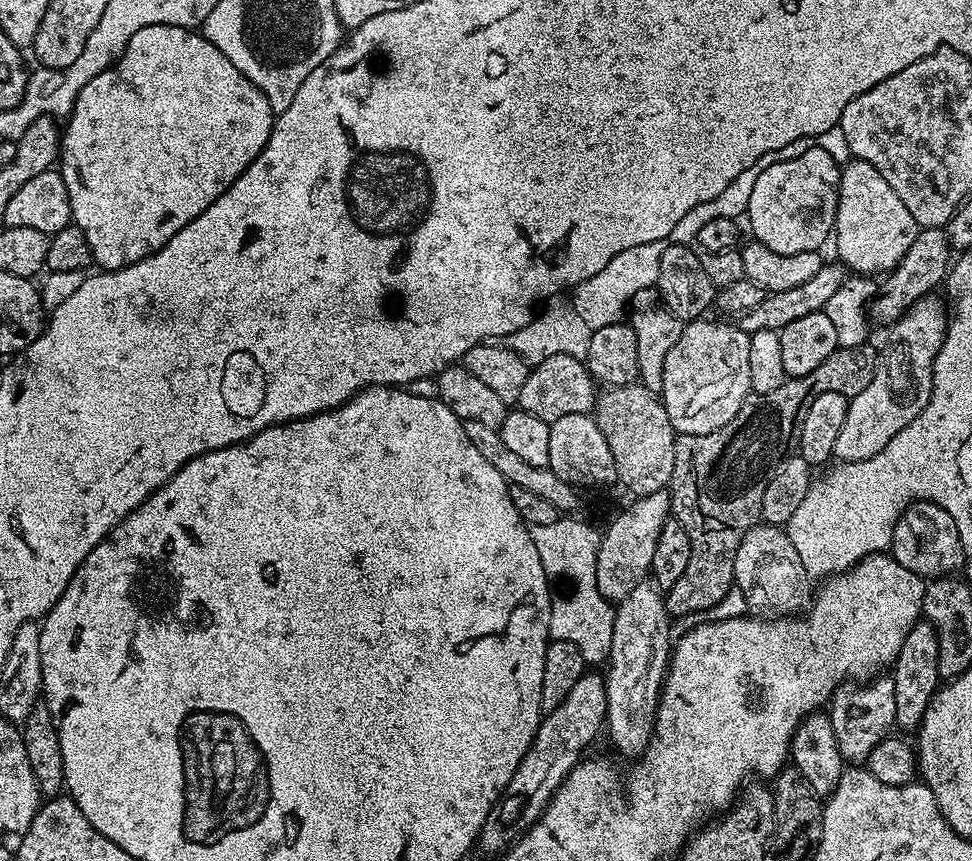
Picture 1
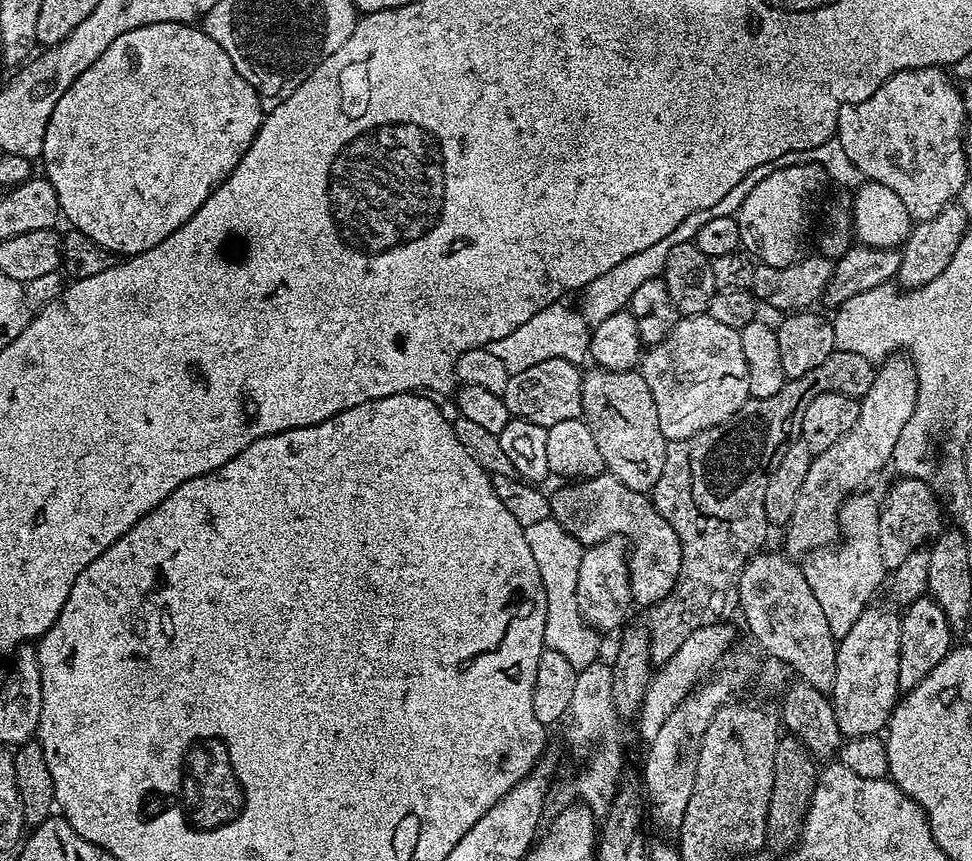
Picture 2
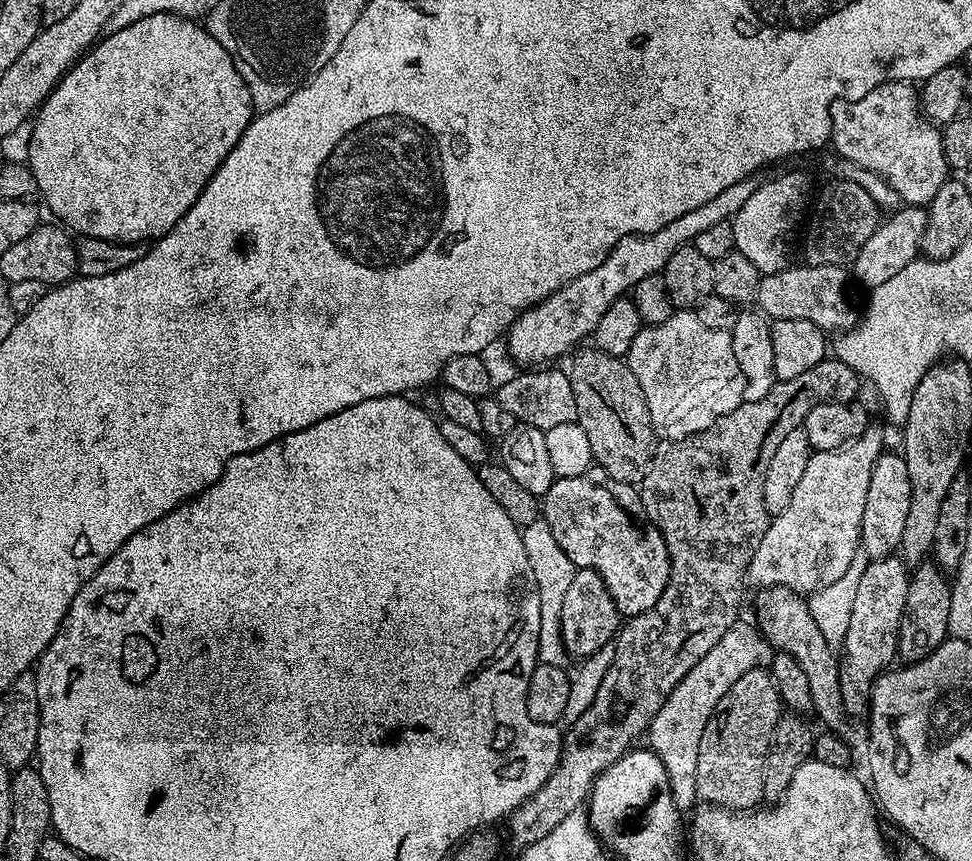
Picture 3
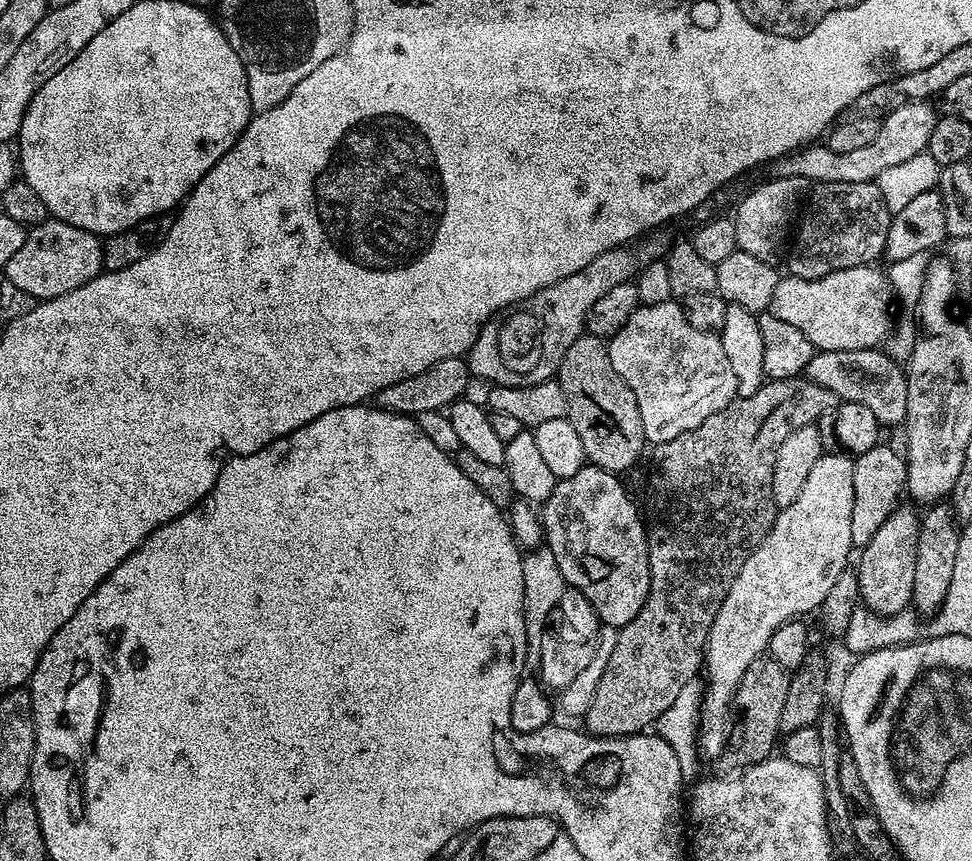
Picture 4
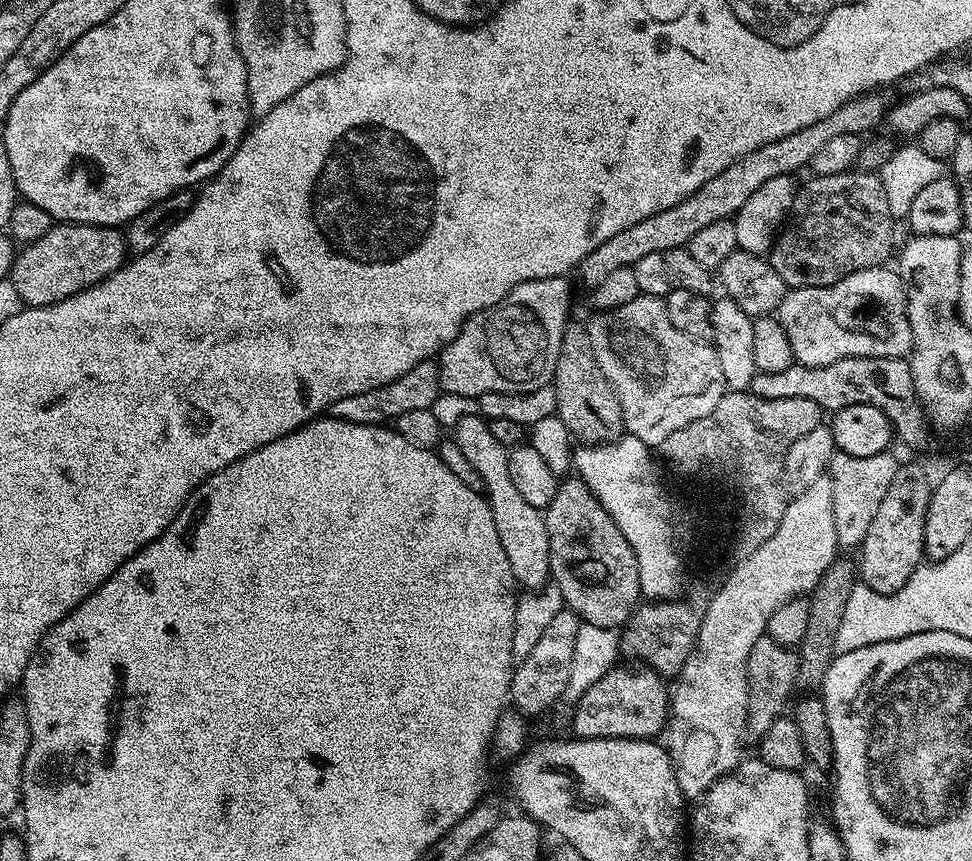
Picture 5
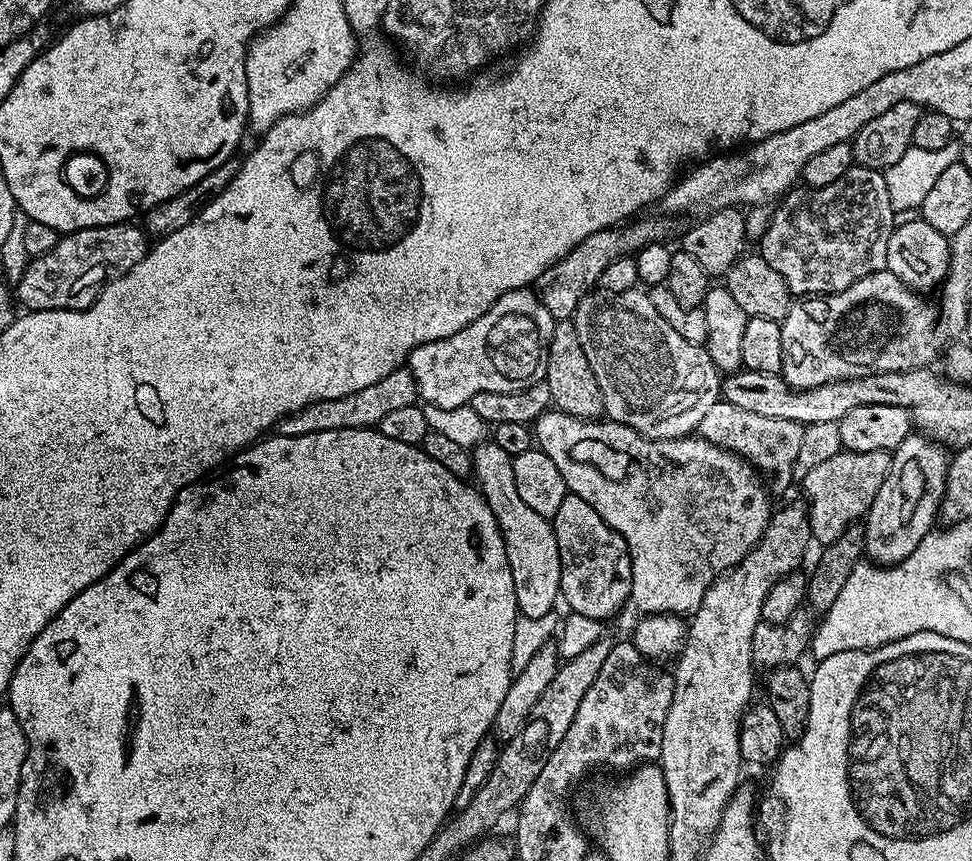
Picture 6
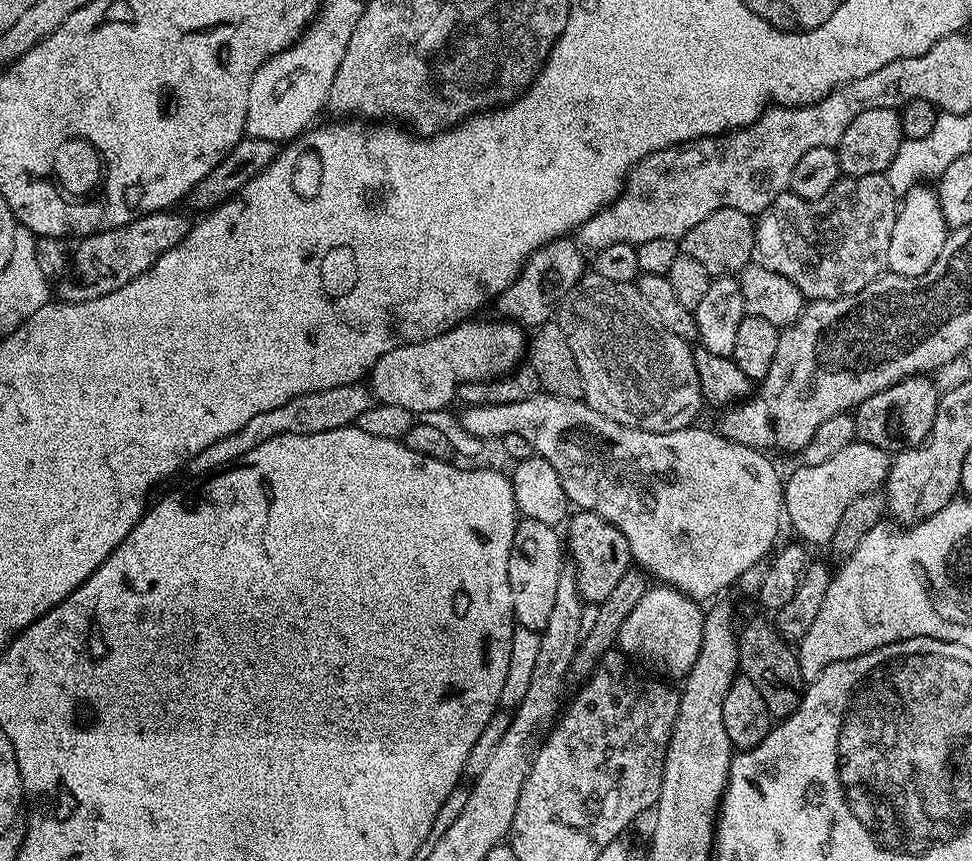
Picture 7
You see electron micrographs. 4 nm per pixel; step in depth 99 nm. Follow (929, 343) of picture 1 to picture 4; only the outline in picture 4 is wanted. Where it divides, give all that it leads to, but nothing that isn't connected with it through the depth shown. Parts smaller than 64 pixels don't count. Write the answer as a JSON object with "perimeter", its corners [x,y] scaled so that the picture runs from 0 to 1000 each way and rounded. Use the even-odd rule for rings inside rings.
{"perimeter":[[[849,527],[842,532],[842,537],[837,537],[837,542],[833,545],[833,552],[829,554],[829,561],[825,563],[825,574],[821,574],[821,578],[817,578],[817,583],[813,583],[813,588],[801,591],[798,597],[798,604],[794,609],[794,617],[788,620],[786,628],[778,635],[772,643],[772,648],[767,648],[767,653],[763,657],[763,662],[759,662],[759,671],[755,671],[755,681],[751,681],[751,690],[747,690],[747,695],[743,699],[743,704],[739,708],[739,713],[735,718],[735,722],[730,727],[730,736],[728,746],[724,749],[724,770],[726,785],[728,780],[728,790],[726,789],[726,798],[723,800],[723,830],[720,834],[719,848],[719,877],[726,884],[737,883],[744,873],[747,873],[747,865],[751,859],[751,823],[754,821],[757,803],[763,792],[763,783],[767,783],[767,774],[772,774],[772,769],[776,769],[781,762],[787,761],[790,756],[790,747],[792,746],[792,736],[796,736],[796,732],[800,732],[800,727],[805,727],[810,720],[818,720],[820,718],[830,717],[830,711],[838,712],[847,702],[848,696],[854,690],[854,685],[858,685],[858,681],[864,675],[865,669],[869,668],[872,655],[872,645],[878,645],[879,633],[874,625],[874,597],[879,595],[879,534],[878,531],[867,527]]]}

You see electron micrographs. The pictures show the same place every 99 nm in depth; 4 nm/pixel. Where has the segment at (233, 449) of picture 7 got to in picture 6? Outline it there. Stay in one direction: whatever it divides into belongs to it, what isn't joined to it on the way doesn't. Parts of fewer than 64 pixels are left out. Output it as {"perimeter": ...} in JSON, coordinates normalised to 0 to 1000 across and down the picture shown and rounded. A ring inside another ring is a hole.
{"perimeter":[[[419,426],[401,433],[393,444],[385,444],[385,448],[377,448],[377,453],[368,453],[364,458],[356,458],[356,462],[335,462],[331,467],[323,467],[284,491],[283,501],[290,506],[310,506],[311,504],[327,504],[331,499],[360,499],[361,497],[382,497],[390,495],[393,485],[414,472],[429,468],[428,441]]]}

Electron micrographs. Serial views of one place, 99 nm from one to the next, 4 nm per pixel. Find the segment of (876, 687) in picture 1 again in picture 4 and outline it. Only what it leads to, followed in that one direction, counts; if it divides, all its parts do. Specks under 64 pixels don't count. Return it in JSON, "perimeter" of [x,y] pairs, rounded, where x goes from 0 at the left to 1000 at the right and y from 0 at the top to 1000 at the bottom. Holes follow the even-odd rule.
{"perimeter":[[[923,588],[914,598],[912,606],[903,611],[899,625],[891,635],[884,638],[885,656],[879,661],[879,668],[885,686],[884,696],[888,705],[894,706],[899,713],[922,715],[937,703],[940,685],[940,648],[944,639],[944,616],[947,599],[943,591]]]}

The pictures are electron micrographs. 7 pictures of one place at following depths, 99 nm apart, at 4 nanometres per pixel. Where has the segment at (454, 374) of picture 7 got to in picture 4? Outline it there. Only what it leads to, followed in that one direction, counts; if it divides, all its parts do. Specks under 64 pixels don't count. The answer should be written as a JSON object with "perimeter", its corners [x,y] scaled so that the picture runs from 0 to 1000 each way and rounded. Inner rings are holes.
{"perimeter":[[[674,274],[667,276],[672,279],[658,281],[664,283],[655,282],[654,293],[650,286],[639,286],[615,295],[615,300],[611,300],[607,309],[599,309],[595,318],[586,318],[586,323],[578,323],[553,337],[517,365],[501,372],[495,379],[485,407],[479,410],[483,433],[489,439],[501,441],[507,448],[549,448],[569,440],[576,431],[582,407],[591,402],[596,390],[602,389],[605,362],[611,351],[615,351],[619,341],[632,337],[632,332],[647,329],[660,308],[670,307],[686,294],[689,279]]]}

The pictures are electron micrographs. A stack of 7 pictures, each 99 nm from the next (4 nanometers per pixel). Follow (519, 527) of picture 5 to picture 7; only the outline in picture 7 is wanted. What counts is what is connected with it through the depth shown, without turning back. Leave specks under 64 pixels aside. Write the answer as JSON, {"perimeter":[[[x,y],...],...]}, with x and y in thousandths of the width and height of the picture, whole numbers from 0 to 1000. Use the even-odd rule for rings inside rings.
{"perimeter":[[[536,603],[529,616],[529,630],[525,643],[525,662],[523,675],[525,676],[525,690],[529,695],[529,718],[532,726],[538,733],[557,735],[562,722],[566,722],[566,708],[570,708],[570,693],[574,686],[574,671],[582,663],[582,636],[569,610],[562,606],[549,606]]]}

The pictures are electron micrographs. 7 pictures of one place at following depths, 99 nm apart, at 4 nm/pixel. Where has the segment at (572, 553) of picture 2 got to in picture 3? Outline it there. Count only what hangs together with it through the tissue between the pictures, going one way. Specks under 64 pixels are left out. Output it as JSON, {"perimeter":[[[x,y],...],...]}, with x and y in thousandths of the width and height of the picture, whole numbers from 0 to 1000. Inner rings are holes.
{"perimeter":[[[560,603],[538,610],[537,621],[541,634],[541,648],[545,648],[545,662],[549,662],[549,676],[553,676],[553,695],[558,704],[553,760],[557,768],[580,774],[583,772],[582,769],[585,770],[586,763],[576,740],[576,714],[578,699],[582,695],[582,684],[586,681],[594,659],[586,653],[586,648],[582,648],[582,639],[574,634],[574,628],[570,626],[570,620]]]}

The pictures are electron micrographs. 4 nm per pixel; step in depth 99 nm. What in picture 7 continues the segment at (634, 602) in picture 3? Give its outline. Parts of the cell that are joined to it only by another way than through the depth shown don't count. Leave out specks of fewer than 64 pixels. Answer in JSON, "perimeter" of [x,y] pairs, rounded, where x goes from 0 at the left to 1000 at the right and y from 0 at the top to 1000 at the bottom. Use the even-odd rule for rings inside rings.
{"perimeter":[[[594,593],[583,605],[583,613],[582,641],[591,661],[597,696],[606,703],[615,704],[631,688],[632,681],[636,681],[640,667],[644,667],[644,662],[651,659],[650,640],[642,621],[628,605],[610,595]]]}

